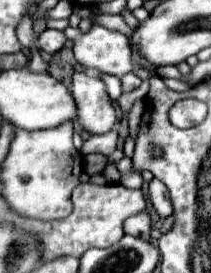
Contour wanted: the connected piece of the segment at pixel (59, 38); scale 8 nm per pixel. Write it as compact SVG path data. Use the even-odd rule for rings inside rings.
M46 29L40 37L38 37L38 47L40 51L46 51L46 53L58 53L66 43L66 37L62 31L56 31L56 29Z

